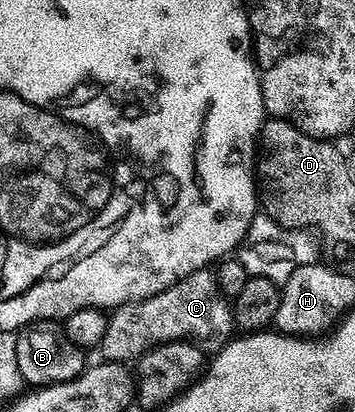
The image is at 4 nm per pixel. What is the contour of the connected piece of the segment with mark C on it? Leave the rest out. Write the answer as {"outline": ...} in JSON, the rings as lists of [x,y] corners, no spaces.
{"outline":[[[206,268],[191,272],[182,282],[138,302],[124,302],[109,314],[107,332],[99,347],[106,362],[136,363],[141,355],[163,342],[194,342],[203,352],[216,352],[235,334],[233,308],[222,293],[217,275]]]}

